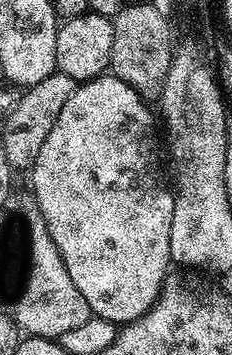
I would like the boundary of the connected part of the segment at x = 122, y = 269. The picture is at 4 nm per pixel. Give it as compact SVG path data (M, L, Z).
M112 73L98 75L96 79L86 79L71 93L67 105L63 105L55 125L51 125L51 133L47 133L47 141L43 141L43 147L35 157L31 168L33 174L33 195L35 206L45 218L45 228L49 231L51 241L55 249L61 254L63 265L67 273L71 273L71 281L75 281L75 289L83 293L83 301L87 301L90 312L93 315L103 317L107 321L124 325L134 323L140 315L153 308L153 302L159 297L161 287L165 283L165 277L171 270L169 258L169 246L171 245L171 217L173 216L174 192L165 184L161 176L161 159L157 156L157 127L153 124L153 115L149 112L150 104L118 79Z

